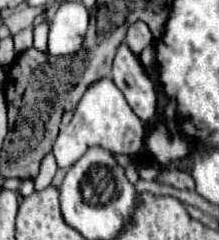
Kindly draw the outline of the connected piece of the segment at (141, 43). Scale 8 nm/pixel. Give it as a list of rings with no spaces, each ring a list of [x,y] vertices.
[[[135,22],[131,24],[131,28],[127,30],[127,36],[125,36],[125,42],[127,46],[131,48],[131,52],[135,52],[135,56],[141,56],[141,52],[145,50],[145,46],[153,40],[153,34],[151,30],[147,28],[145,22]]]

